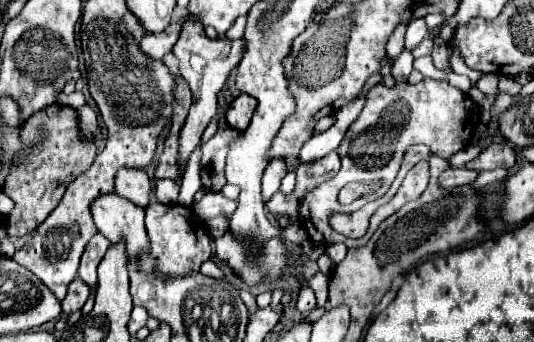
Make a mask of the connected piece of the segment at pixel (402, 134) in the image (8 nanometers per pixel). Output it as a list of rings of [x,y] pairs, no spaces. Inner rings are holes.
[[[423,79],[417,85],[409,83],[399,83],[395,89],[387,89],[383,85],[375,85],[365,99],[365,107],[361,115],[351,123],[347,129],[341,145],[337,147],[337,153],[341,157],[341,169],[339,173],[331,179],[319,185],[317,189],[309,191],[303,205],[301,205],[301,223],[309,233],[309,239],[321,245],[331,245],[331,243],[345,243],[347,247],[363,247],[369,237],[373,236],[375,225],[368,228],[367,233],[359,239],[349,239],[331,229],[329,217],[336,213],[351,213],[359,207],[363,207],[369,201],[375,201],[381,197],[393,183],[403,155],[407,147],[411,145],[427,145],[433,155],[449,159],[457,151],[461,151],[473,137],[473,123],[475,117],[467,109],[467,93],[463,93],[457,87],[451,87],[447,81],[433,81],[433,79]],[[351,181],[359,183],[371,183],[371,181],[381,181],[379,191],[367,193],[367,197],[361,197],[359,201],[351,205],[341,205],[338,202],[337,194]]]

